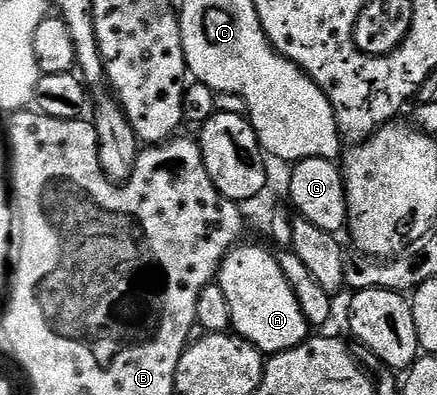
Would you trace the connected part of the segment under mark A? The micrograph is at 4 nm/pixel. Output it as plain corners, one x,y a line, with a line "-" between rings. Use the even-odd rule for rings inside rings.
240,245
235,247
223,258
219,267
217,282
221,293
225,293
229,301
229,317
231,318
231,331
240,339
249,341
264,356
279,355
283,351
293,349
301,345
309,337
309,324
307,318
301,313
301,305
281,269
278,258
270,255
263,247
246,247

